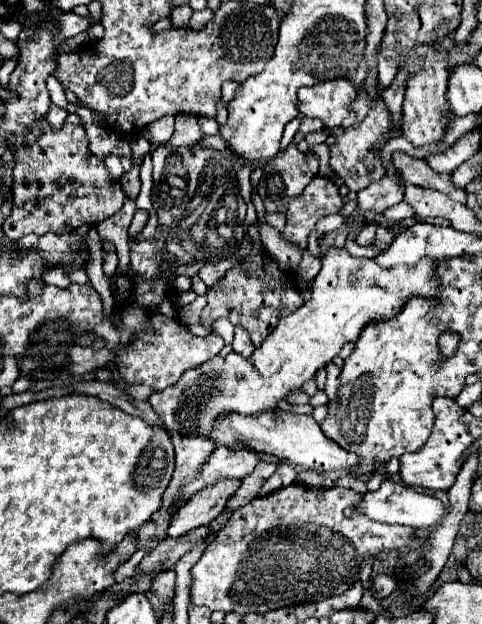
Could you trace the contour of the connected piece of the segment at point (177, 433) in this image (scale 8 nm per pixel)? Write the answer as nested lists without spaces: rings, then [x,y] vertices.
[[[330,249],[322,259],[320,273],[312,281],[312,299],[282,317],[272,335],[250,357],[234,351],[226,357],[216,355],[208,363],[202,363],[202,367],[184,371],[172,387],[154,391],[148,401],[168,427],[176,451],[176,469],[164,491],[162,507],[150,517],[150,523],[168,525],[176,515],[176,499],[182,487],[196,479],[212,449],[218,447],[210,437],[216,419],[228,413],[260,415],[264,411],[276,411],[278,403],[288,401],[290,393],[300,391],[304,383],[314,379],[316,371],[330,363],[344,343],[354,343],[366,323],[394,317],[410,295],[432,297],[436,293],[436,281],[432,279],[436,265],[432,259],[422,259],[414,267],[398,265],[384,269],[372,259],[354,259],[346,249]]]

